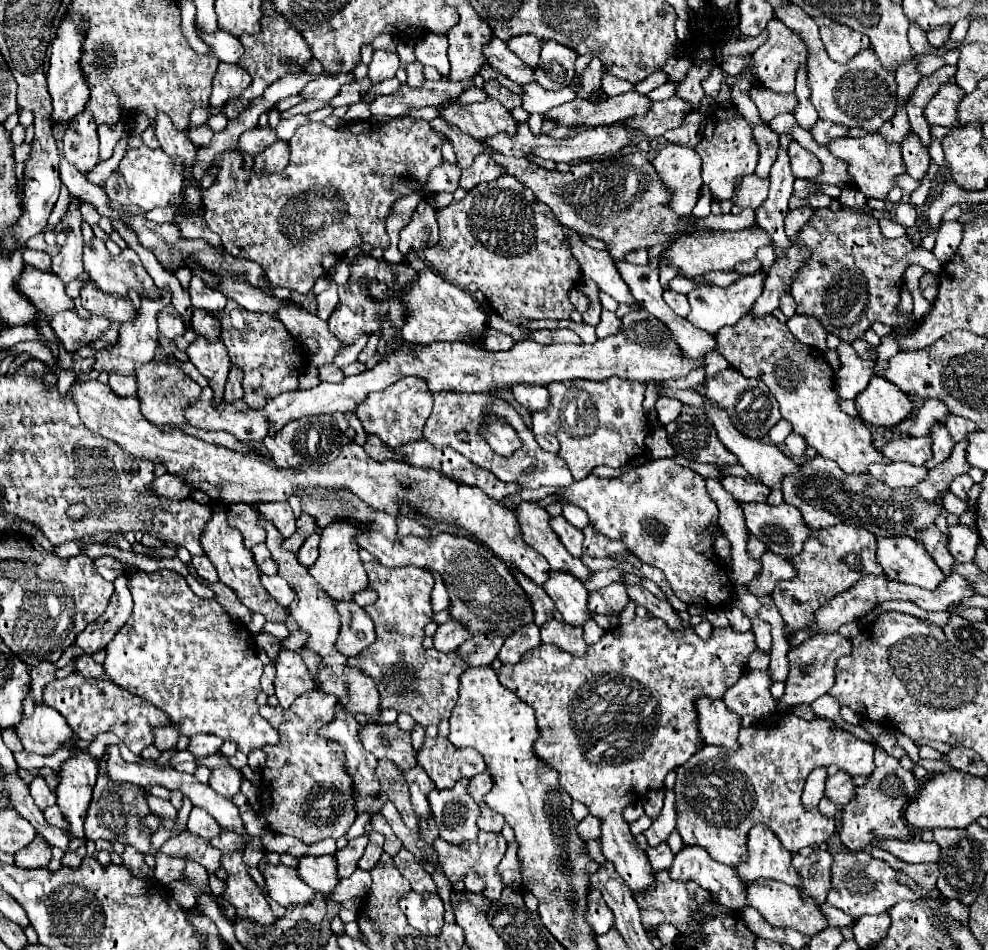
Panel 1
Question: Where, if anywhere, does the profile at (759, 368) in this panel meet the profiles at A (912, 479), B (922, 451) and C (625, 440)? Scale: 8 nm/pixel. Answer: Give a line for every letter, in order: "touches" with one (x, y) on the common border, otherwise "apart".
A: touches (877, 463)
B: touches (885, 456)
C: apart

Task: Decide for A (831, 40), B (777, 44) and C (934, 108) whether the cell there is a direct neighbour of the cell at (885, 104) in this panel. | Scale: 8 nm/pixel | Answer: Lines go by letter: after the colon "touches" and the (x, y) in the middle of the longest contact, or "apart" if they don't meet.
A: touches (830, 57)
B: touches (798, 36)
C: apart

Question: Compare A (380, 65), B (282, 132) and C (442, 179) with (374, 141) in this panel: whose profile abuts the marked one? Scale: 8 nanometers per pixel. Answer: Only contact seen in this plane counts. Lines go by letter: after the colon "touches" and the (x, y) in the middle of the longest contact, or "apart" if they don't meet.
A: apart
B: touches (296, 129)
C: touches (428, 176)

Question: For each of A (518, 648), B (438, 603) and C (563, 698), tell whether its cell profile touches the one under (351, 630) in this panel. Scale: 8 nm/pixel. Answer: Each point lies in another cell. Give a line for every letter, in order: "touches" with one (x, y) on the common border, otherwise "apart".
A: apart
B: apart
C: apart

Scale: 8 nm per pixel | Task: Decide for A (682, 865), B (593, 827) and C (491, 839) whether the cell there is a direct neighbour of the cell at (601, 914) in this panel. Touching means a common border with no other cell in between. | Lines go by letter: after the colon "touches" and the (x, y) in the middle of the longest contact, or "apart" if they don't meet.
A: apart
B: apart
C: apart

